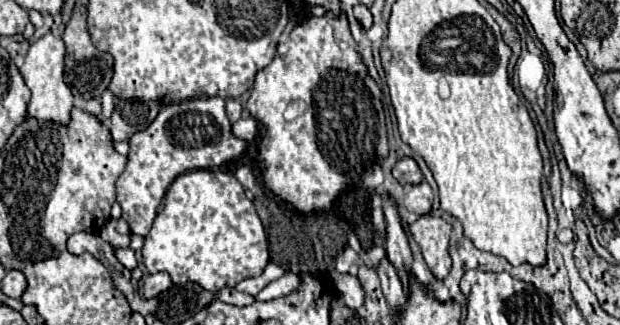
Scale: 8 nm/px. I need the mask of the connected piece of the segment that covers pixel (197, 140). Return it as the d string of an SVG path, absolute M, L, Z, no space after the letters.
M197 98L163 106L157 118L141 132L129 138L127 168L117 180L117 202L123 208L123 220L133 234L145 236L157 216L157 208L169 184L187 170L213 168L243 156L247 142L233 138L231 122L225 114L223 98Z

